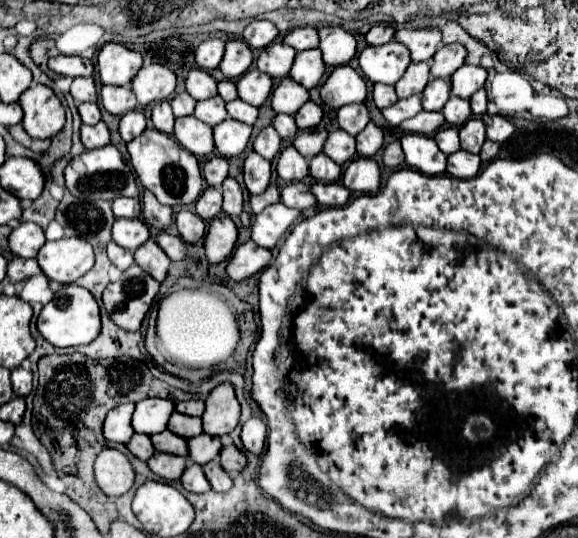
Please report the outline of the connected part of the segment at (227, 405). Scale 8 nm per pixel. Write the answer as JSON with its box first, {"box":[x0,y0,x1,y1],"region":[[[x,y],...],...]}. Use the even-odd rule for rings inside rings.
{"box":[202,384,240,436],"region":[[[218,384],[206,398],[206,412],[202,416],[204,432],[210,436],[230,434],[240,420],[240,404],[234,396],[232,384]]]}

